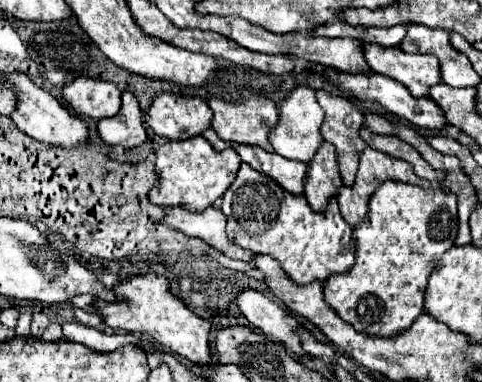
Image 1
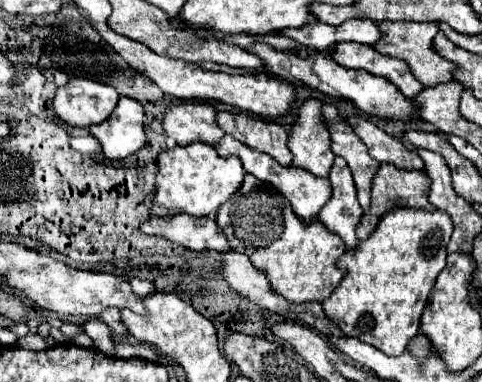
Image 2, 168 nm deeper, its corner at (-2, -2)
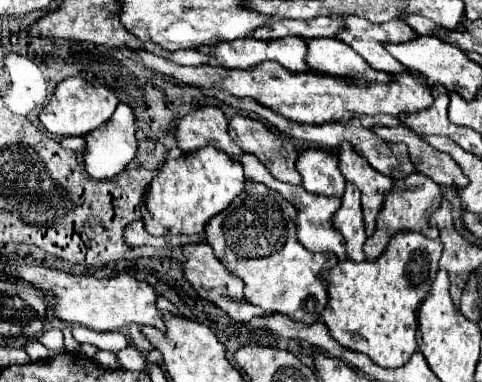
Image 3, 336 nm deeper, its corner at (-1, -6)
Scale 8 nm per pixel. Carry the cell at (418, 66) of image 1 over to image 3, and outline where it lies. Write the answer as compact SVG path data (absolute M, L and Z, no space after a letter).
M314 39L308 43L308 61L312 69L332 75L350 77L360 83L390 83L392 75L372 69L356 51L340 39Z

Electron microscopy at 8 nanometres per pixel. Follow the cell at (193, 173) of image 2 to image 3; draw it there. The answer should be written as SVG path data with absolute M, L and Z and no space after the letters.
M202 147L190 153L182 153L176 159L168 159L146 189L146 231L150 235L202 233L210 217L224 211L232 199L240 195L240 191L244 191L242 165L230 161L230 157L222 151L214 147Z

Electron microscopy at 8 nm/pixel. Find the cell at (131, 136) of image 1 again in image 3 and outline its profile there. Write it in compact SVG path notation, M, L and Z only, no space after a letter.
M120 103L116 107L112 119L108 119L108 123L104 123L104 127L98 127L96 131L86 135L86 153L84 153L86 171L94 179L114 177L134 159L136 149L138 149L138 141L136 141L136 117L134 117L132 109L126 103Z

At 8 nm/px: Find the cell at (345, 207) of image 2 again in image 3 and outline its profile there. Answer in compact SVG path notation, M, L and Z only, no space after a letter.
M346 183L346 191L342 195L342 207L332 217L332 227L344 237L346 255L350 261L364 261L364 221L360 207L360 191L354 183Z

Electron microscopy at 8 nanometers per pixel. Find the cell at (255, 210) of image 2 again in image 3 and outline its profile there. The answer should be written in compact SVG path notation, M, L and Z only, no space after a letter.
M246 181L244 191L226 207L214 215L206 225L206 239L214 249L214 255L240 279L244 279L244 297L248 303L258 305L266 311L290 315L302 323L316 323L328 303L328 285L322 279L322 271L328 267L332 253L312 253L296 239L296 209L280 193L268 189L266 185Z

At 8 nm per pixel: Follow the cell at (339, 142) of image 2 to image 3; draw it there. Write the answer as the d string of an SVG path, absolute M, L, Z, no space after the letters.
M342 143L338 147L338 165L346 181L354 183L362 193L366 235L372 235L376 229L376 215L382 207L382 199L392 189L392 179L378 173L350 143Z

